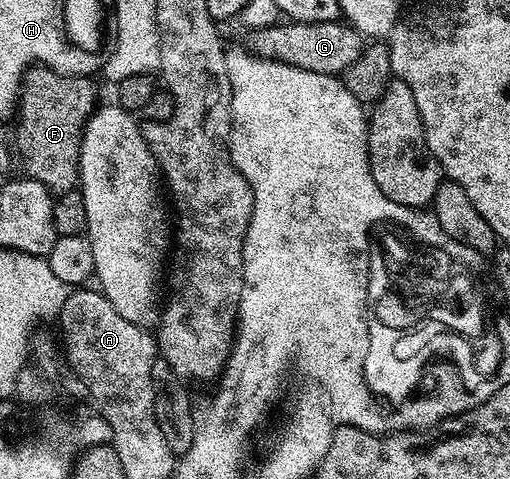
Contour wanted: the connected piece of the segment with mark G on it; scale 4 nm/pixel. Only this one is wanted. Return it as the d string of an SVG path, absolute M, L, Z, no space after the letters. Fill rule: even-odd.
M333 19L332 21L320 21L319 23L295 23L287 22L283 25L275 25L273 27L259 27L251 30L249 50L258 55L261 59L271 59L277 63L284 65L292 65L296 69L304 69L312 73L324 73L335 77L341 76L343 71L348 69L348 65L352 65L352 61L356 61L356 57L360 57L364 46L364 36L362 32L357 31L355 27L351 27L345 21Z

